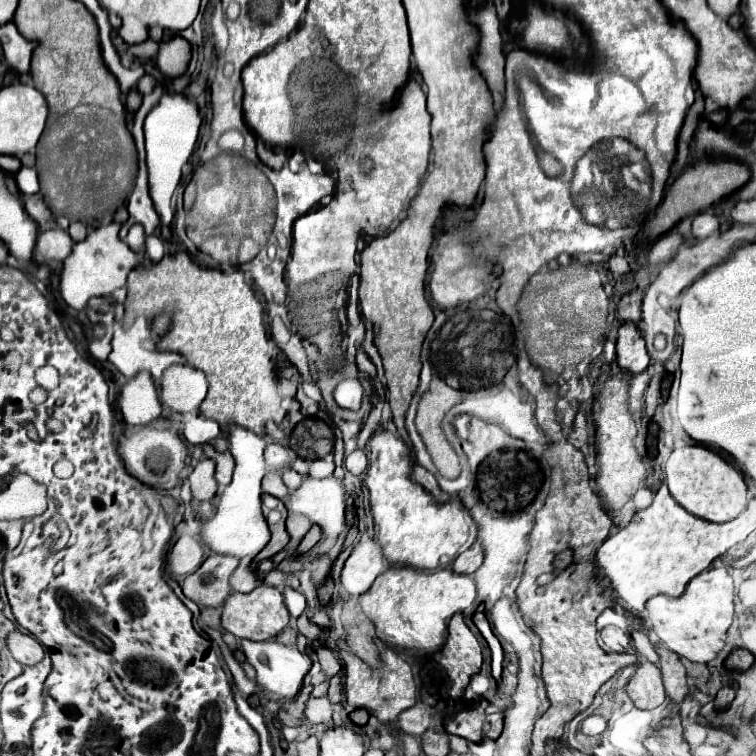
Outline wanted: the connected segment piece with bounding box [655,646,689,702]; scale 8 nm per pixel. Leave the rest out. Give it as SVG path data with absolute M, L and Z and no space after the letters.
M655 646L655 652L659 654L659 668L663 674L663 684L673 702L681 702L687 696L687 676L685 668L677 654L669 652L665 646Z

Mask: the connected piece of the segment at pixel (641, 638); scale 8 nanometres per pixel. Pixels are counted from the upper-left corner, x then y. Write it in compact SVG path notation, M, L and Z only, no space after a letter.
M631 632L631 640L633 640L633 648L637 654L645 656L651 662L657 662L657 654L653 652L653 644L649 642L649 638L641 632Z

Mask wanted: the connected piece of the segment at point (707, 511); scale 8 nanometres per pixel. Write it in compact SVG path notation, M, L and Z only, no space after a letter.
M695 444L693 452L671 452L665 466L665 482L673 498L691 514L709 522L729 522L737 518L749 502L749 490L743 474L725 462L717 452Z

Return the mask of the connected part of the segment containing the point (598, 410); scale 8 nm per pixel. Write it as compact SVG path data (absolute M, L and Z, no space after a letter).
M615 374L603 376L603 388L599 390L595 398L593 408L593 426L595 426L595 448L597 448L597 496L601 498L601 506L607 512L621 510L625 502L635 494L639 484L645 478L645 466L641 462L641 456L635 450L635 420L629 412L629 382L625 378L619 378Z

